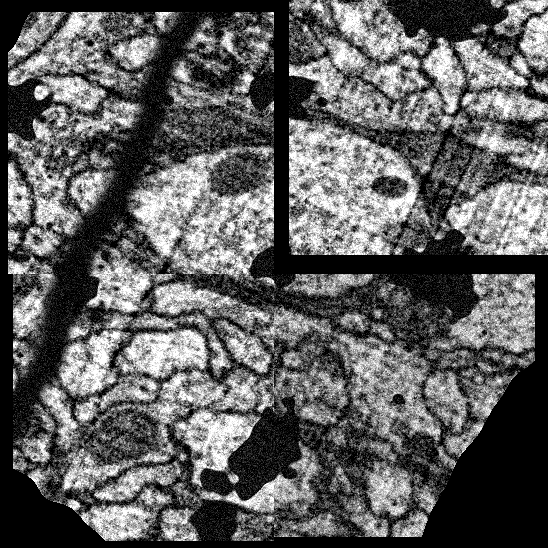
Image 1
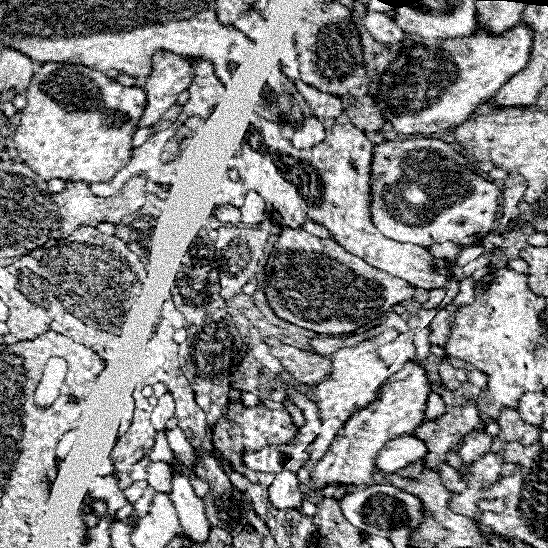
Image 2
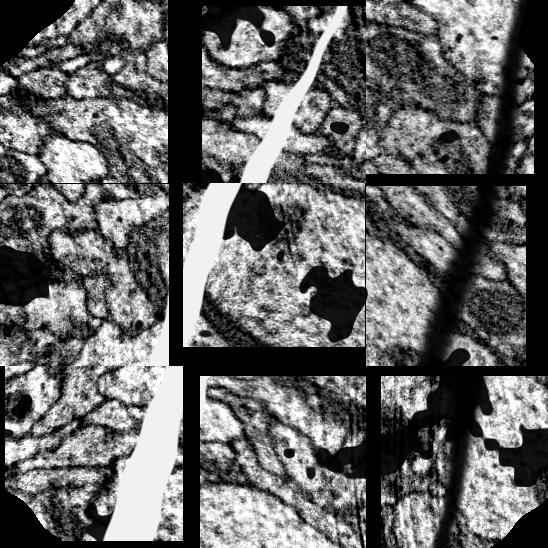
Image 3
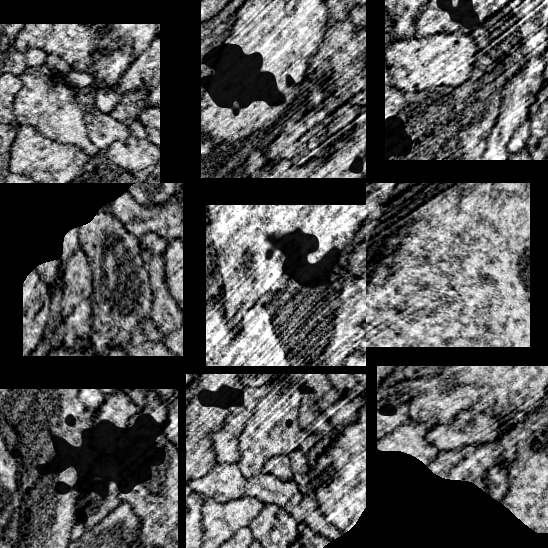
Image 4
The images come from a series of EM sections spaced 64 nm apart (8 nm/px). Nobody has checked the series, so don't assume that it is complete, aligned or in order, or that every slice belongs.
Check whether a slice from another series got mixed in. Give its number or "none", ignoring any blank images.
2

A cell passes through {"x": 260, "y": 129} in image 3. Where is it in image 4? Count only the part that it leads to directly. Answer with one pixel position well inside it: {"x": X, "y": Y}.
{"x": 515, "y": 28}

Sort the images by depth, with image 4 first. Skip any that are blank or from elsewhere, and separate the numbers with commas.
4, 1, 3

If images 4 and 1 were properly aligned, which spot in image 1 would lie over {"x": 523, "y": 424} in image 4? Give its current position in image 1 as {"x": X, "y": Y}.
{"x": 429, "y": 350}

